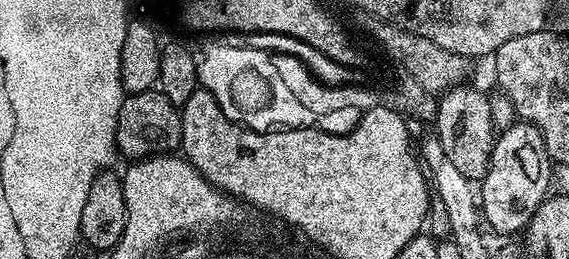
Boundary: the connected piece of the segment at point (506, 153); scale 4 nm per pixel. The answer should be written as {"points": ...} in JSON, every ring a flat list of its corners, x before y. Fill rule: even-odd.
{"points":[[516,121,510,124,496,136,489,168,479,183,479,210,484,222,489,222,501,235,513,235,534,222,537,206,550,191,551,160,543,133,534,123]]}

